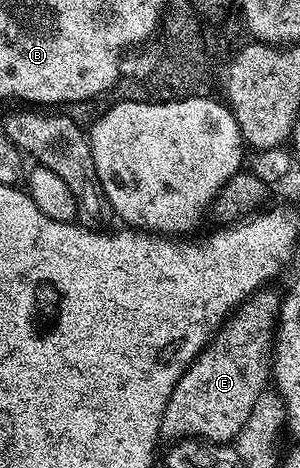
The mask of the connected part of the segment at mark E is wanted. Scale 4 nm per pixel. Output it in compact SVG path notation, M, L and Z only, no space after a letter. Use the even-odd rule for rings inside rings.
M260 289L250 295L230 318L225 331L218 332L214 336L213 344L187 366L181 381L177 381L163 414L161 435L164 440L179 441L186 437L206 439L220 445L230 444L234 440L235 435L248 420L254 402L264 393L266 383L269 383L269 356L272 354L273 340L277 335L277 316L281 302L280 292L271 290Z

